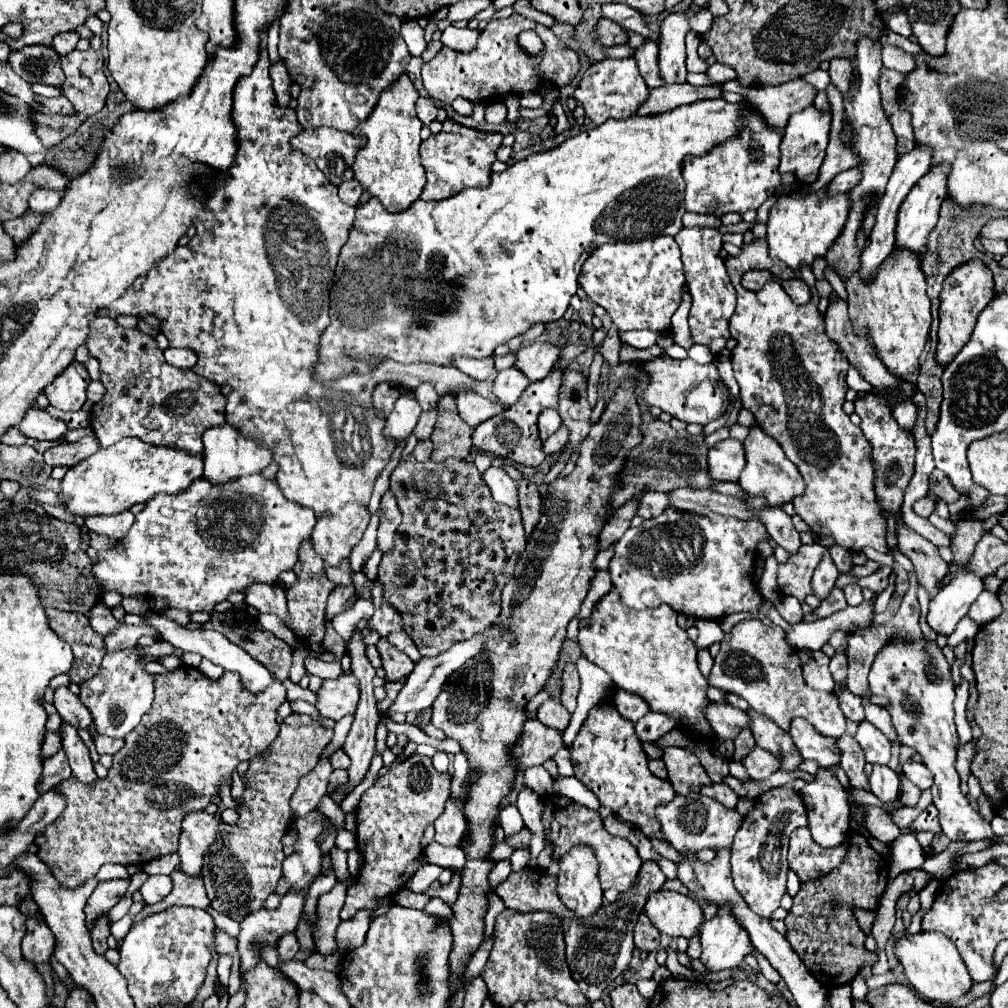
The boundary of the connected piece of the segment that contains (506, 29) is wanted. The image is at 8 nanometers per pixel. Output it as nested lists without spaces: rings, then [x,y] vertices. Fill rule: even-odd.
[[[511,14],[503,20],[491,20],[487,28],[481,32],[475,50],[471,52],[455,52],[451,48],[441,48],[439,54],[423,64],[423,86],[431,98],[451,104],[457,96],[463,96],[471,102],[487,102],[489,98],[503,96],[507,92],[535,92],[541,82],[553,82],[555,86],[569,84],[575,74],[579,72],[579,58],[577,52],[567,48],[561,40],[555,38],[551,28],[541,26],[521,14]],[[523,30],[535,30],[543,44],[545,52],[537,58],[527,56],[519,44],[517,36]]]

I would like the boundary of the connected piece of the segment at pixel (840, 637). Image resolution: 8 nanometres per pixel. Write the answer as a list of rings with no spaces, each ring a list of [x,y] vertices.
[[[835,632],[835,634],[827,640],[827,644],[831,644],[837,652],[845,652],[845,650],[847,650],[847,638],[849,638],[847,632]]]

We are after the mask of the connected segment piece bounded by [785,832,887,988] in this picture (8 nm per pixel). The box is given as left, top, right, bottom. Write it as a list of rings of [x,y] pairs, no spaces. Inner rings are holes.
[[[853,832],[849,856],[839,868],[831,870],[821,878],[801,884],[793,900],[793,908],[785,918],[785,938],[799,954],[803,964],[809,968],[809,972],[823,982],[823,986],[835,988],[841,984],[849,984],[863,966],[873,966],[877,962],[877,954],[865,950],[867,934],[857,926],[853,908],[877,912],[885,888],[887,860],[879,856],[869,846],[867,838],[859,832]],[[833,924],[837,924],[837,930],[833,928]]]

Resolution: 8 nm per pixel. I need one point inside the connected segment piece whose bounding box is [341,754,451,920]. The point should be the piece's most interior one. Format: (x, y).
(392, 815)

